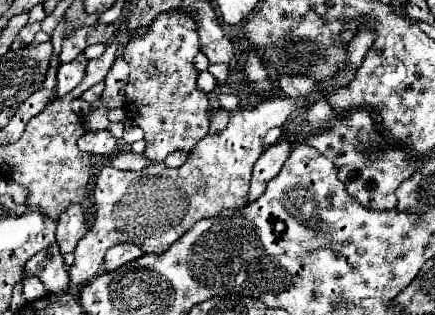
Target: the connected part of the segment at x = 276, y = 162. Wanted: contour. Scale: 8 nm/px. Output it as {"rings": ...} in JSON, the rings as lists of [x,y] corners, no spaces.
{"rings":[[[282,135],[272,147],[268,147],[260,155],[260,159],[254,165],[254,173],[252,173],[252,181],[250,181],[250,193],[248,193],[250,203],[256,201],[264,193],[268,181],[280,173],[280,169],[282,169],[284,161],[288,159],[290,151],[292,151],[290,141],[286,139],[286,135]]]}

